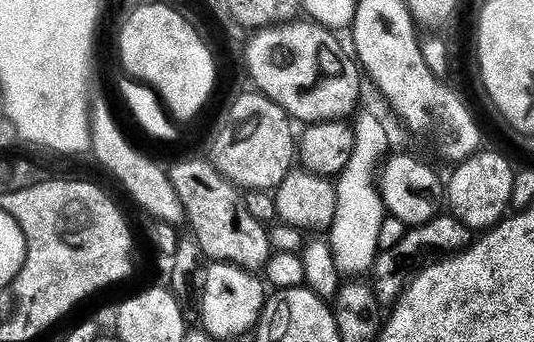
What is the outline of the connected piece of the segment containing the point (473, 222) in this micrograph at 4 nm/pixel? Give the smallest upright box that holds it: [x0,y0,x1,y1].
[447,150,516,232]

